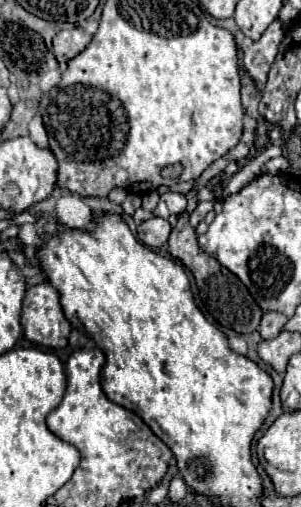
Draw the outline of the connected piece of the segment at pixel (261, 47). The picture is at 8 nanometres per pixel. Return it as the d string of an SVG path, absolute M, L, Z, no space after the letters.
M275 19L259 41L253 41L249 47L243 49L243 67L253 77L255 83L263 85L267 81L269 67L277 55L277 47L285 37L285 25L281 19Z

